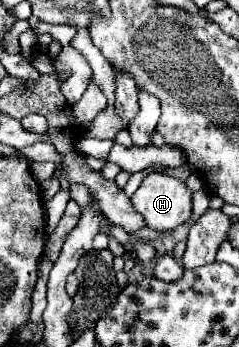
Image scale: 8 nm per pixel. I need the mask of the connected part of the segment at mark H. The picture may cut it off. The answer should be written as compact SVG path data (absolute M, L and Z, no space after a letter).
M153 172L143 178L141 186L137 192L131 196L131 204L135 212L139 212L145 220L145 224L153 230L165 232L165 230L175 230L179 224L187 222L191 218L191 190L177 178Z

